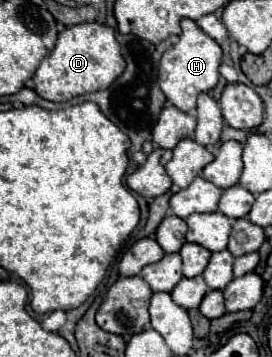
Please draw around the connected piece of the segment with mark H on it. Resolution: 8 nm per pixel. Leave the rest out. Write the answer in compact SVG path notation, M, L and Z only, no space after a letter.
M184 18L182 20L182 34L180 40L162 56L160 62L160 74L158 74L158 84L166 98L182 112L190 112L196 108L196 98L202 92L214 90L218 84L218 68L222 60L222 50L218 42L214 42L194 20Z

